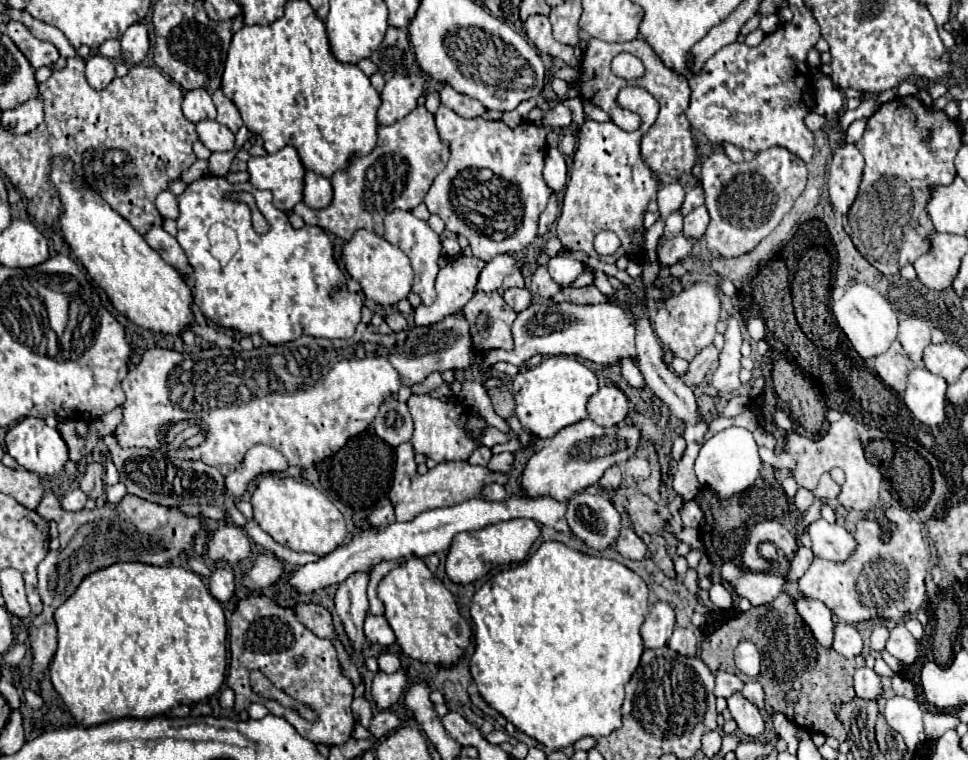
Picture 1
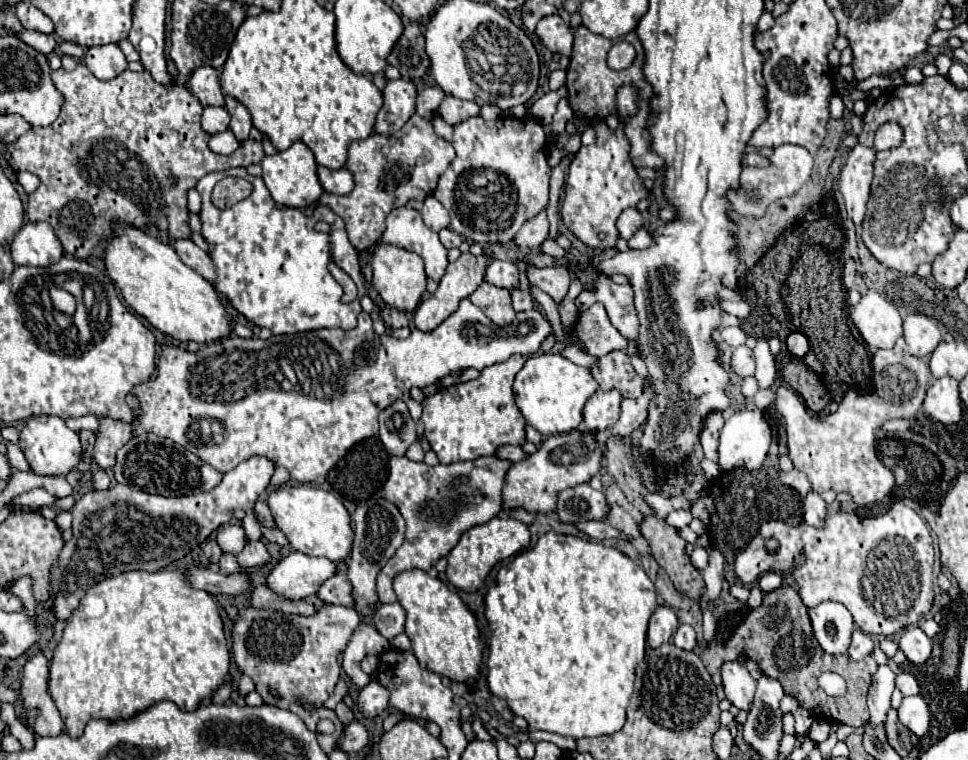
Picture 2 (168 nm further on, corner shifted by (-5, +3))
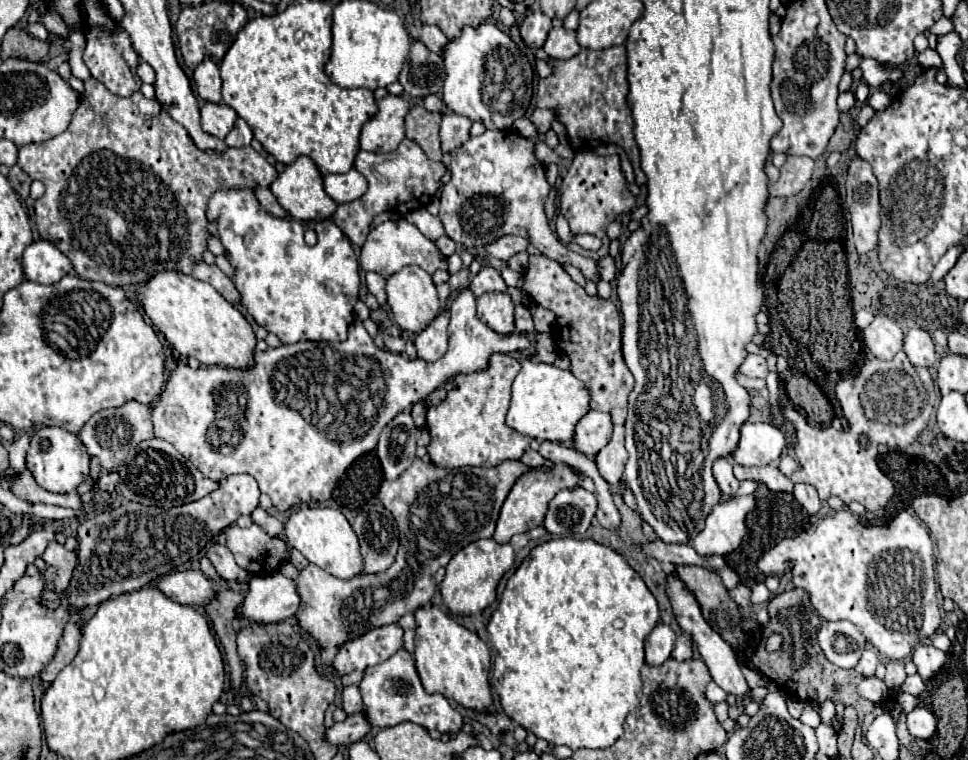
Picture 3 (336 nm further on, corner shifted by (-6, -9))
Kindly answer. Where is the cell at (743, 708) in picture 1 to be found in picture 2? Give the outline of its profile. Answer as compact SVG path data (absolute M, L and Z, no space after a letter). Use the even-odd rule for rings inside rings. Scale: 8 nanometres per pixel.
M727 661L721 665L721 681L727 699L739 707L739 709L749 709L757 681L749 675L749 671L743 667L741 661Z

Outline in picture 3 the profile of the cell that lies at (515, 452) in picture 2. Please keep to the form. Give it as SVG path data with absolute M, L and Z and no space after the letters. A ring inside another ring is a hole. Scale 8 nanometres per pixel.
M526 451L520 457L520 463L528 465L528 467L540 467L540 465L544 465L544 459L542 459L542 455L538 451Z

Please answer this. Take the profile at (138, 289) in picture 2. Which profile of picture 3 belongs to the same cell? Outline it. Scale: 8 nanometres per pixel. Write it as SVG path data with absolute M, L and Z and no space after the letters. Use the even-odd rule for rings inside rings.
M158 271L144 285L136 287L136 297L150 323L180 355L196 357L202 365L250 365L256 345L256 335L250 323L208 283L180 271Z

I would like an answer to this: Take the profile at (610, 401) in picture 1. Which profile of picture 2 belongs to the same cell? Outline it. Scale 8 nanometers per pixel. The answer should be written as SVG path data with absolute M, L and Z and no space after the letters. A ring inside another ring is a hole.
M595 391L583 409L583 425L587 431L605 431L619 419L621 393L619 391Z

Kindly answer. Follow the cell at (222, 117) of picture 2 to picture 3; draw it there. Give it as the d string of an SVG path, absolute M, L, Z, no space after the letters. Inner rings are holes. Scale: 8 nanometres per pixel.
M204 103L200 113L202 113L202 131L216 139L224 139L234 127L234 121L238 117L236 111L224 103Z

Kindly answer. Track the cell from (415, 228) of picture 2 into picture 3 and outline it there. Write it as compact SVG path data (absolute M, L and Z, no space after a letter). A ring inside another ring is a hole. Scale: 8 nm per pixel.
M406 219L384 221L384 223L376 225L370 231L366 243L362 245L360 267L364 271L374 271L374 273L380 273L382 277L390 277L392 273L398 273L406 265L418 265L426 273L434 275L438 269L448 269L448 259L442 255L442 251L438 249L438 245L434 241L426 239L418 231L418 227L412 225L412 223L408 223Z

